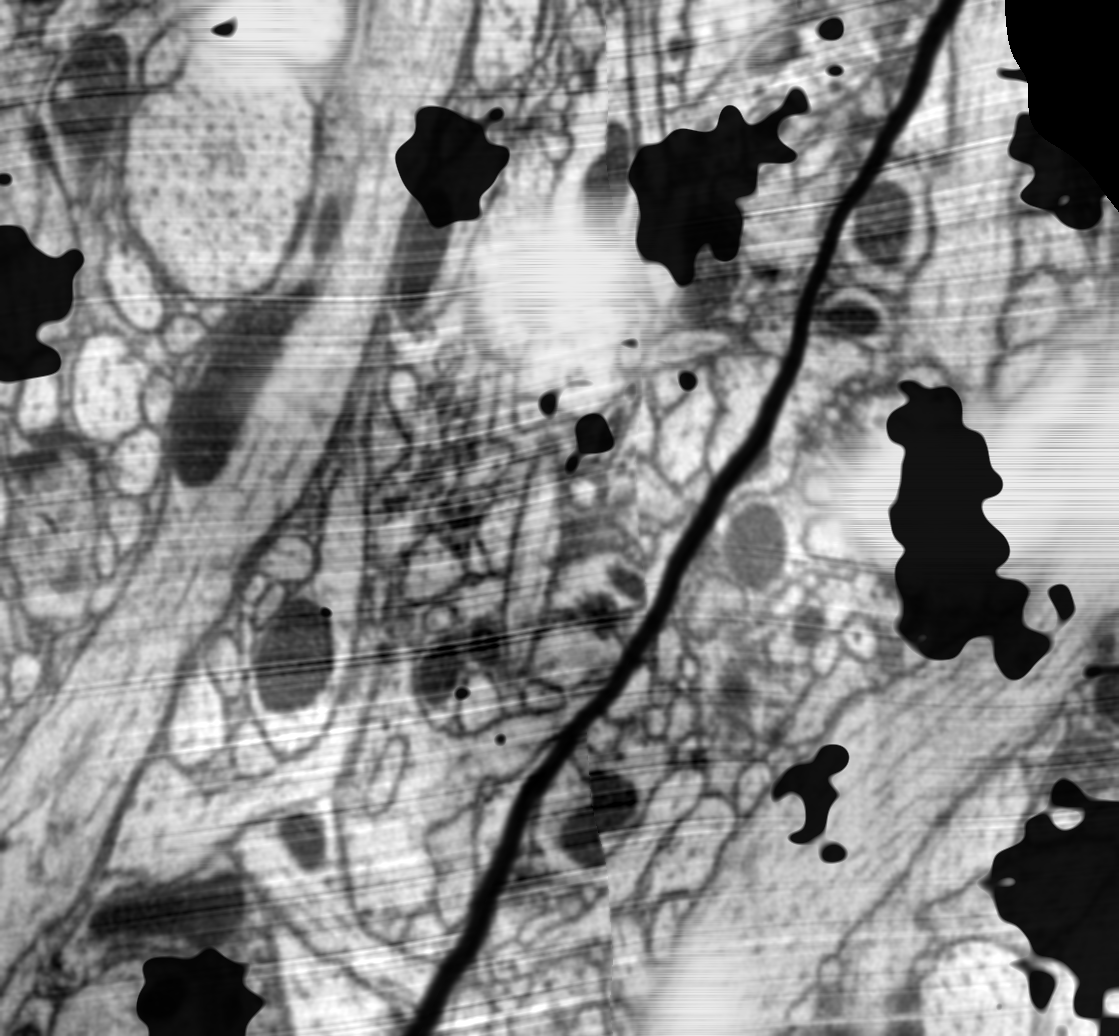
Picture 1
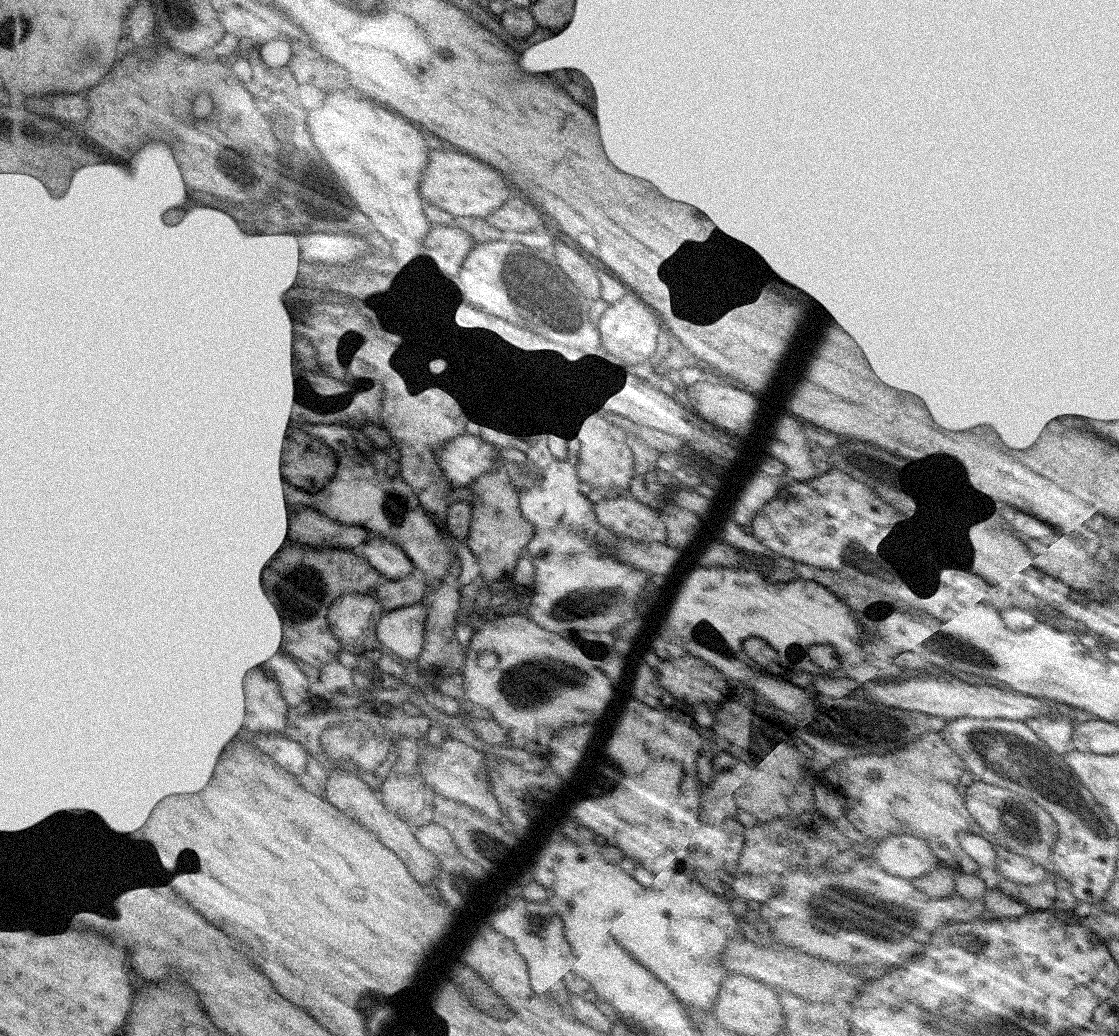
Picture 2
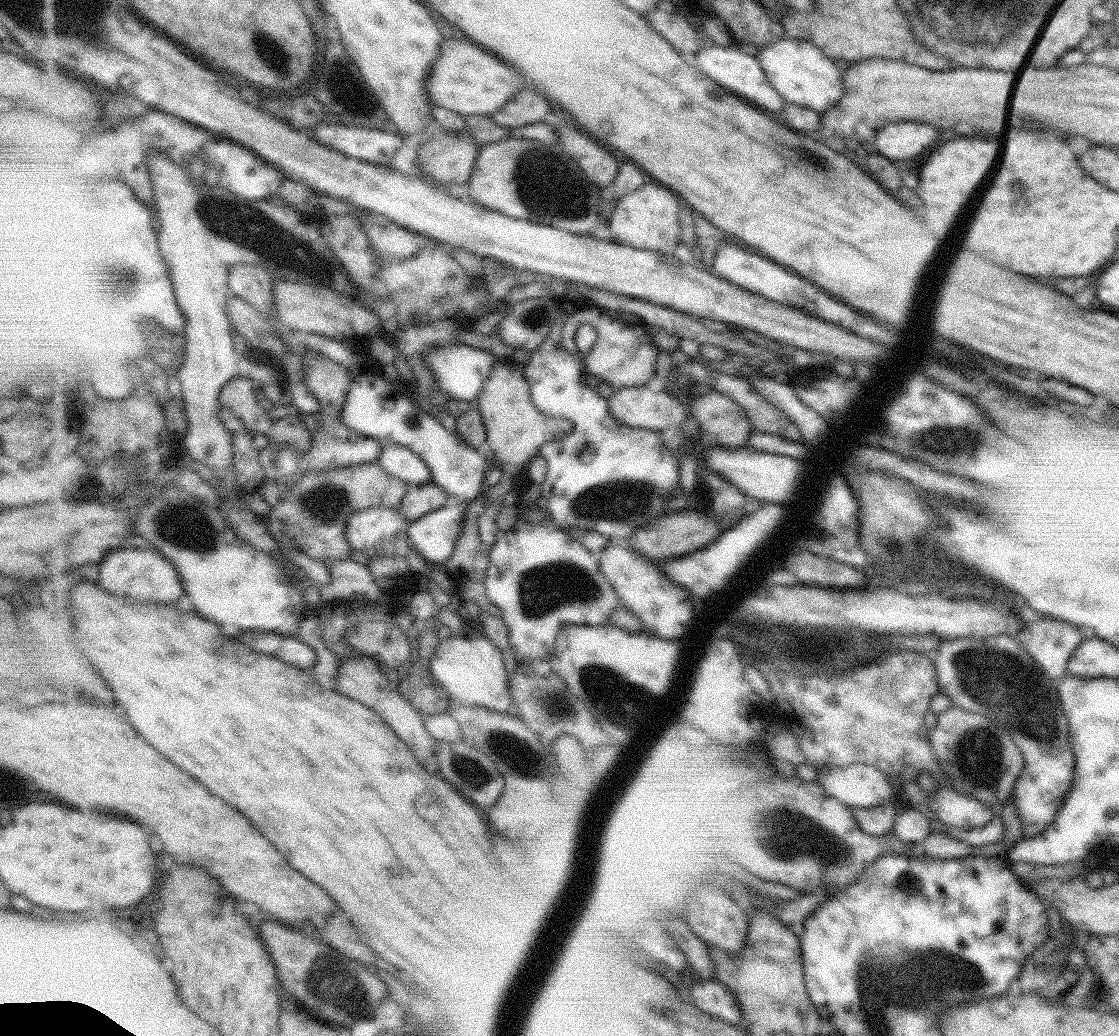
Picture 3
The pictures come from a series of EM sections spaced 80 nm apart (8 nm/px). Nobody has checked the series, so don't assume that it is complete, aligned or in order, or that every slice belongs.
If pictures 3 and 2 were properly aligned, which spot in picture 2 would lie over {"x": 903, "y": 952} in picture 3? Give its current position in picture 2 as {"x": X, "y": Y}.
{"x": 967, "y": 1007}

